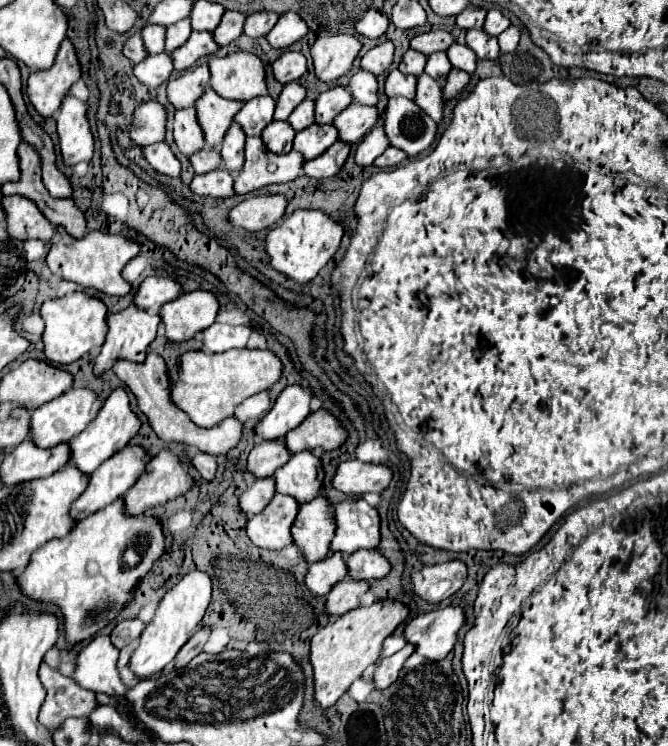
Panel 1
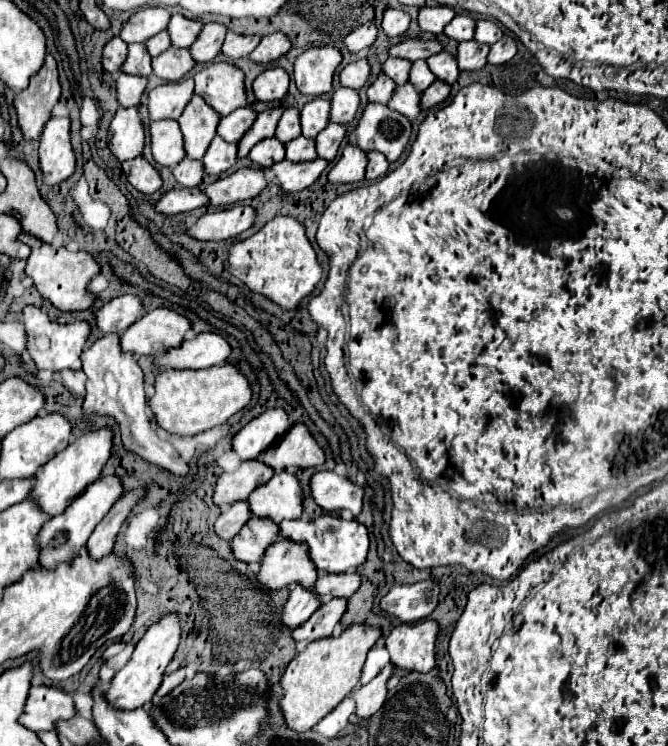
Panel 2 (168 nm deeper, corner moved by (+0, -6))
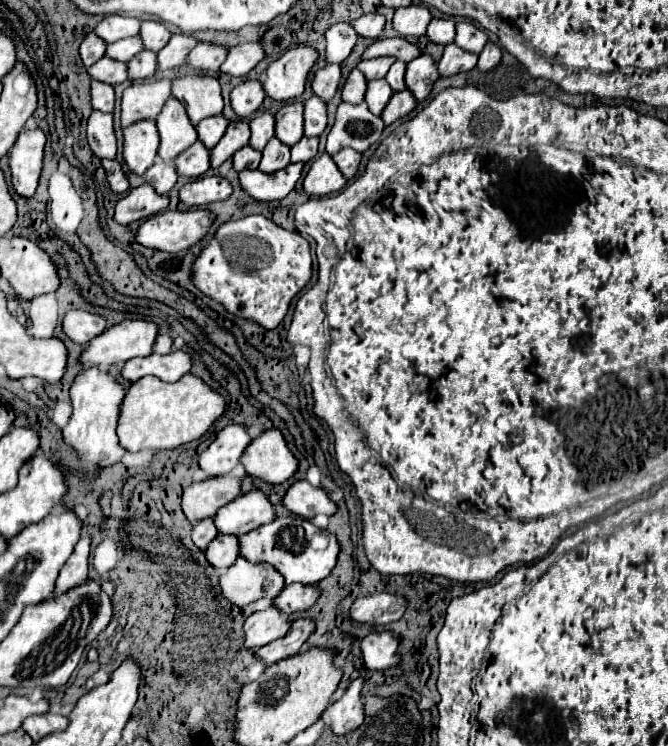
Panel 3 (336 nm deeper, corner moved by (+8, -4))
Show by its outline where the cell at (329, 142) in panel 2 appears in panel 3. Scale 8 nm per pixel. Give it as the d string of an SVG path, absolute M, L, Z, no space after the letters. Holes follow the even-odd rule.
M303 136L293 148L291 148L291 162L309 162L311 158L317 156L319 150L319 136L307 138Z

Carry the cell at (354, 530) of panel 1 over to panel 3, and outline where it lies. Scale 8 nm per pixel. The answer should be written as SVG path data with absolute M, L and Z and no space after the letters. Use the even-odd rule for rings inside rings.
M299 516L277 518L261 528L255 528L241 536L241 556L249 562L269 562L273 564L285 578L285 584L301 582L301 584L317 584L337 564L339 556L339 540L329 530L313 526L309 520L301 520Z

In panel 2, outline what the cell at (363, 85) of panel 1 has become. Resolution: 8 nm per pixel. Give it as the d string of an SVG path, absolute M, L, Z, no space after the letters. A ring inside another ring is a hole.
M337 88L331 96L329 122L331 124L349 124L355 118L357 106L359 106L359 94L355 90Z

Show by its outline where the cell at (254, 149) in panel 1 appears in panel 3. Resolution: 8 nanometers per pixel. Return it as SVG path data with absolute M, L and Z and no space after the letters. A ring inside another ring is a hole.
M205 176L199 180L187 182L179 192L181 200L191 208L205 206L217 200L227 200L231 194L233 194L233 186L223 176Z

